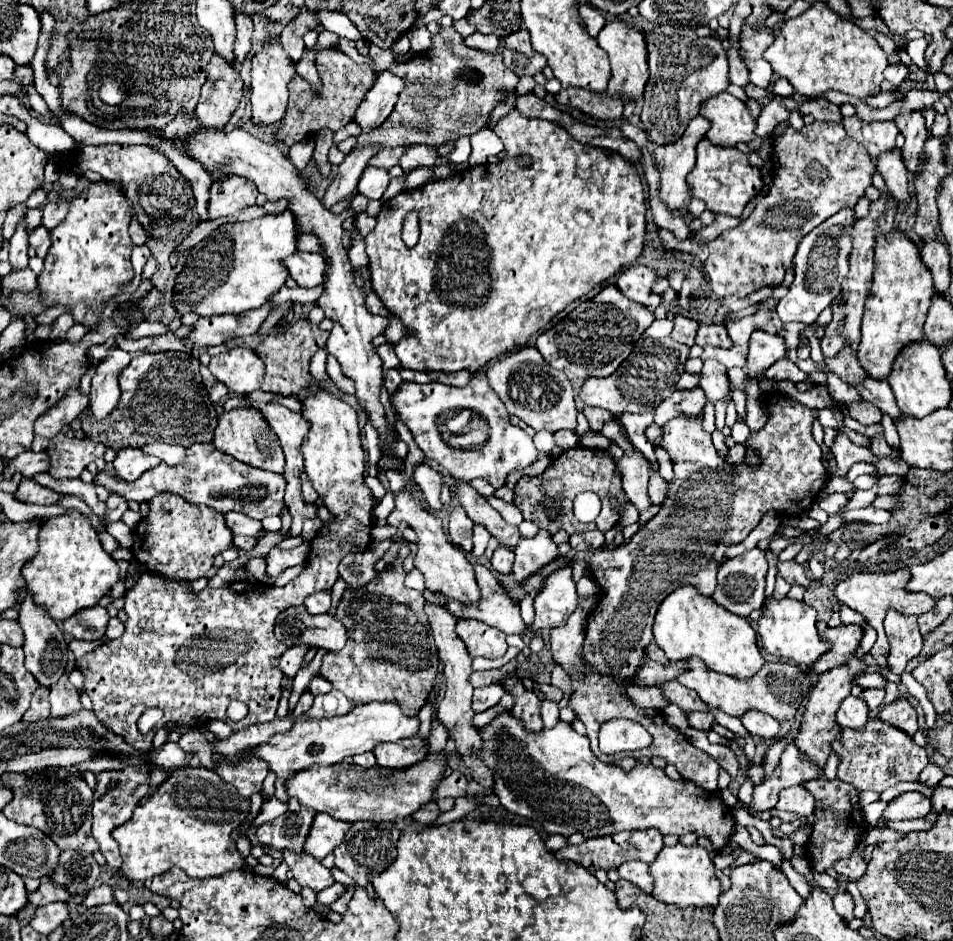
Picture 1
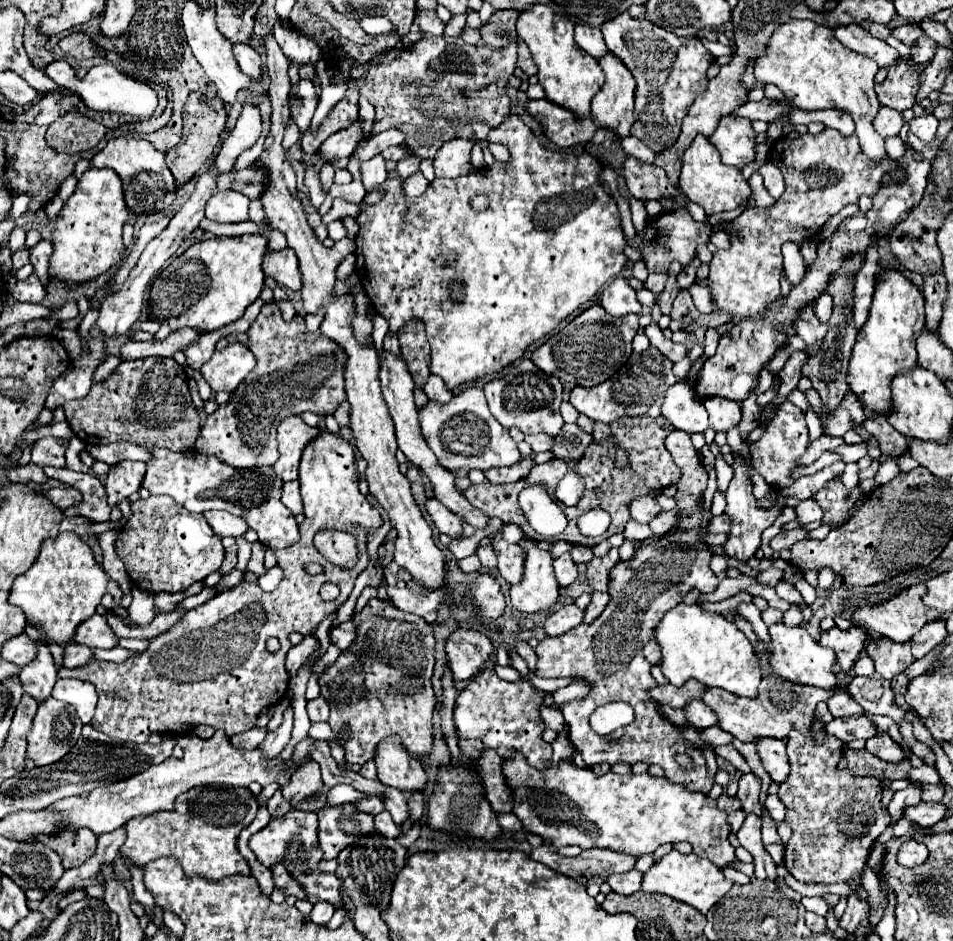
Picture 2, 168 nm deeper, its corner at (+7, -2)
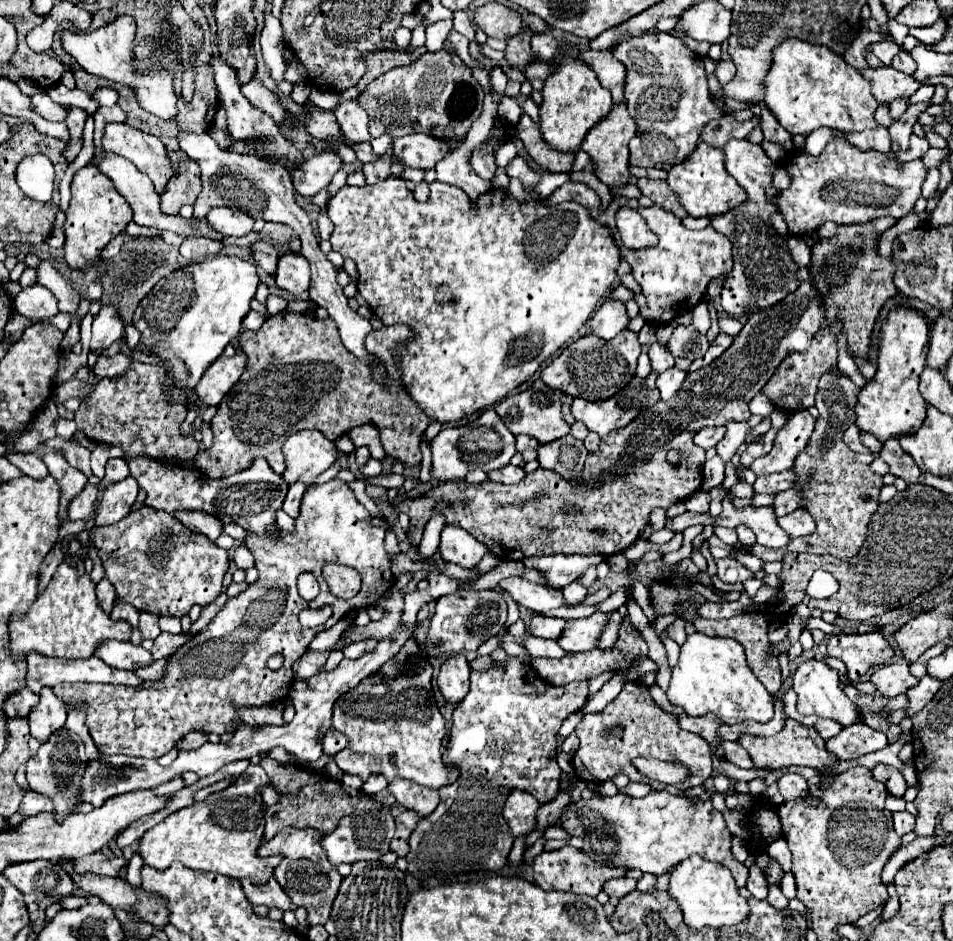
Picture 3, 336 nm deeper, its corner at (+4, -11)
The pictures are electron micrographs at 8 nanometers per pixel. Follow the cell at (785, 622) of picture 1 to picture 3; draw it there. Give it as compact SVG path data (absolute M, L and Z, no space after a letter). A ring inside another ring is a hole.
M804 660L792 674L792 686L798 694L798 712L804 716L818 714L820 718L832 718L842 726L850 726L858 720L858 706L846 698L838 686L838 672L820 660Z

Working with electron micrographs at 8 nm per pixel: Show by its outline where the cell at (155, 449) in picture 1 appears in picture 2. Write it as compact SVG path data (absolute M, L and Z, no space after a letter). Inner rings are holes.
M119 441L113 445L93 445L87 449L93 459L103 461L107 465L117 465L121 461L149 461L151 453L147 447L139 447L135 443Z

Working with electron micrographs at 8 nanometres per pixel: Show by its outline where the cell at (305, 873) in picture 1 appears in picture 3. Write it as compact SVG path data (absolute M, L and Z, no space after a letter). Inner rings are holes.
M270 878L266 884L250 884L250 880L240 880L244 894L252 904L266 904L268 908L280 908L280 910L296 910L292 900L284 894L276 878Z

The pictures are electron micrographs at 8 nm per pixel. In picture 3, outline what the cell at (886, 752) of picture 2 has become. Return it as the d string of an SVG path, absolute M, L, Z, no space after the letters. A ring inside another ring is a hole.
M878 764L878 766L874 766L872 776L874 776L876 780L884 782L886 788L888 788L888 792L894 794L894 796L904 796L906 788L908 788L902 772L896 770L896 768L892 768L892 766L888 766L888 764Z

